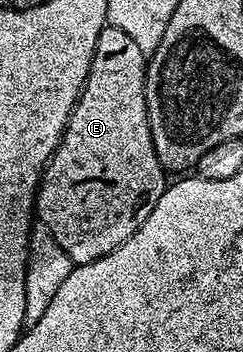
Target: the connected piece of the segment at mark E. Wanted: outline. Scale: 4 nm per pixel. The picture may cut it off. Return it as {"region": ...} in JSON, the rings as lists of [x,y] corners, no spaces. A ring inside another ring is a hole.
{"region":[[[106,25],[59,147],[43,167],[34,213],[74,265],[89,264],[113,252],[145,220],[169,185],[157,160],[147,119],[147,58],[119,27]]]}

